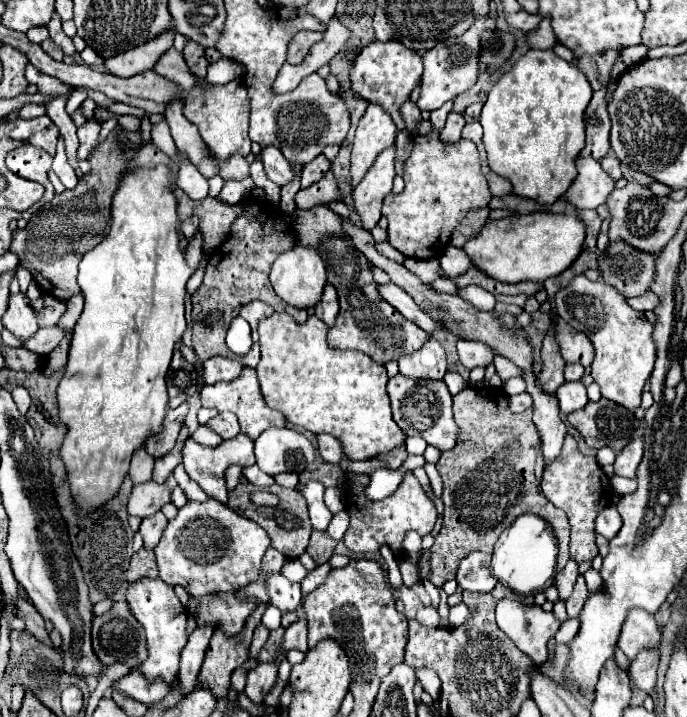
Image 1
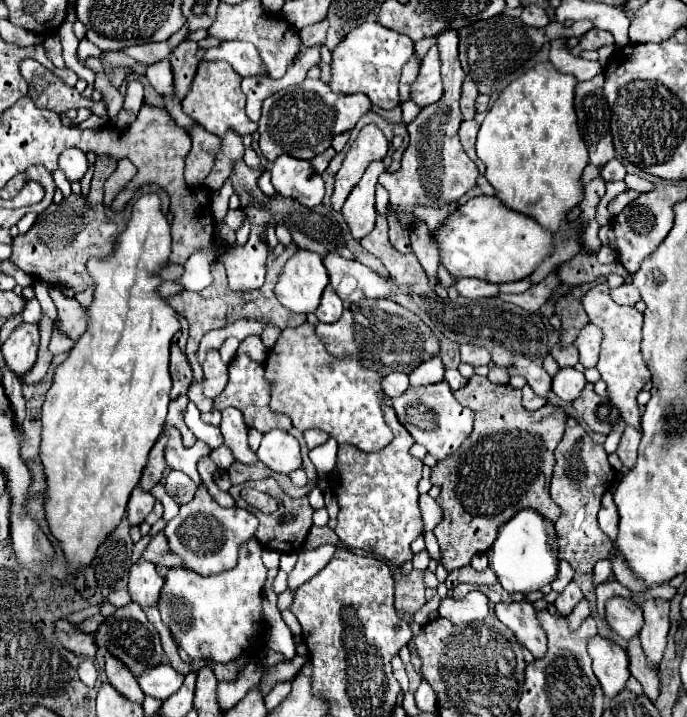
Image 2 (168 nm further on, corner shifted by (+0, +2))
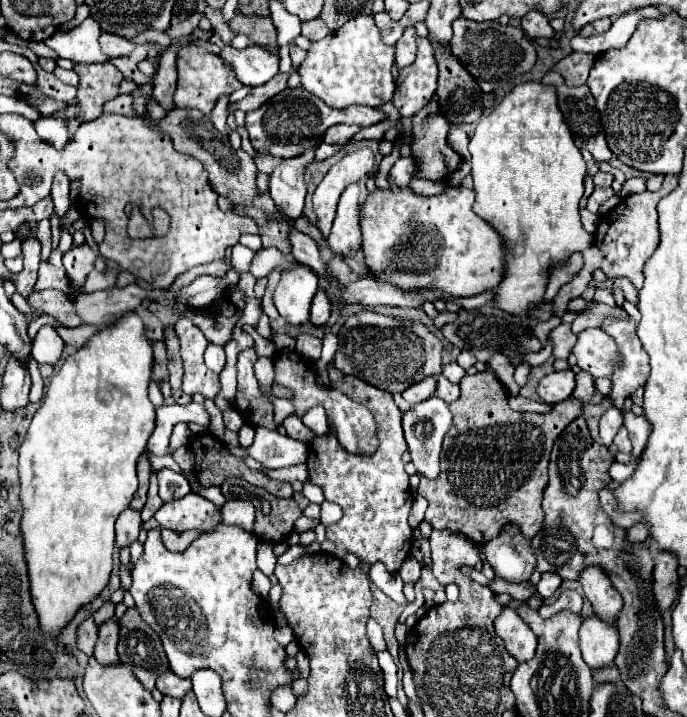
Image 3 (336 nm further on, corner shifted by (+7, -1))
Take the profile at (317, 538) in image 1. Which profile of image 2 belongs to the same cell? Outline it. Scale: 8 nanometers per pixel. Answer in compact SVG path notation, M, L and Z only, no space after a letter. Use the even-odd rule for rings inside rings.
M312 526L308 532L308 538L304 542L304 548L316 548L320 544L336 544L336 542L338 542L336 532L330 526L324 526L324 528Z

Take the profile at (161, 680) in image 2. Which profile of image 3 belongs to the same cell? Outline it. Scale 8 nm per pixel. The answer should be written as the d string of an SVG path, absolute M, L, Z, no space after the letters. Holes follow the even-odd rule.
M165 671L165 673L161 673L161 675L157 677L157 689L159 689L163 695L181 697L181 699L183 699L183 695L191 691L191 681L175 675L173 671Z

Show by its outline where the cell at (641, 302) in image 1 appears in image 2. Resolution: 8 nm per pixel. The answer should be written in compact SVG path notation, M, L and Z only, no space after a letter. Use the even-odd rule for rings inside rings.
M622 284L614 290L610 290L610 296L614 302L624 306L634 306L640 300L640 292L634 288L634 284Z

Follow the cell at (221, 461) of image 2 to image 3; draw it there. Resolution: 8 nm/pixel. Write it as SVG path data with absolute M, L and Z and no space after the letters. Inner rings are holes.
M255 427L255 441L248 448L230 447L227 450L237 457L253 457L267 469L281 469L297 463L305 463L309 455L309 447L297 439L281 435L277 431L269 431L265 427Z

